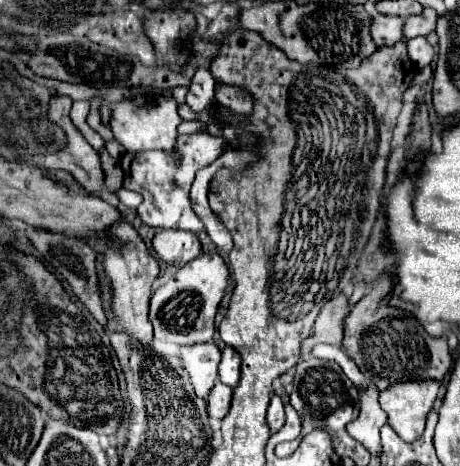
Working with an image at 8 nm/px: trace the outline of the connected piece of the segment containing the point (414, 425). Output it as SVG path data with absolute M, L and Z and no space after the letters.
M397 382L379 396L381 408L389 416L389 426L405 442L415 442L425 428L425 416L433 408L439 382Z

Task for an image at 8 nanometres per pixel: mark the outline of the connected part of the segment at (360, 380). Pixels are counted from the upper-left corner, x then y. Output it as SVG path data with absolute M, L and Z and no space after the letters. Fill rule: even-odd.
M315 344L315 346L311 348L311 356L313 356L313 358L325 358L325 360L337 362L341 368L347 368L345 374L351 378L351 382L353 382L357 388L365 388L365 386L367 386L367 380L359 374L357 364L345 354L343 348L331 346L331 344Z

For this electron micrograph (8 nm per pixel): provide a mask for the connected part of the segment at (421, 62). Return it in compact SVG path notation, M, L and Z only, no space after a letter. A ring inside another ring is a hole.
M423 36L413 38L413 40L407 40L407 50L409 50L409 58L413 58L413 62L419 68L431 64L431 60L435 56L435 48L429 46L429 42Z

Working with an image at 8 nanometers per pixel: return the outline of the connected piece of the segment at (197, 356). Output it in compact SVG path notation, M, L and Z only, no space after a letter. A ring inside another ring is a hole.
M215 342L183 346L179 352L185 370L191 376L197 396L207 398L209 390L217 382L217 366L221 362L221 350Z

